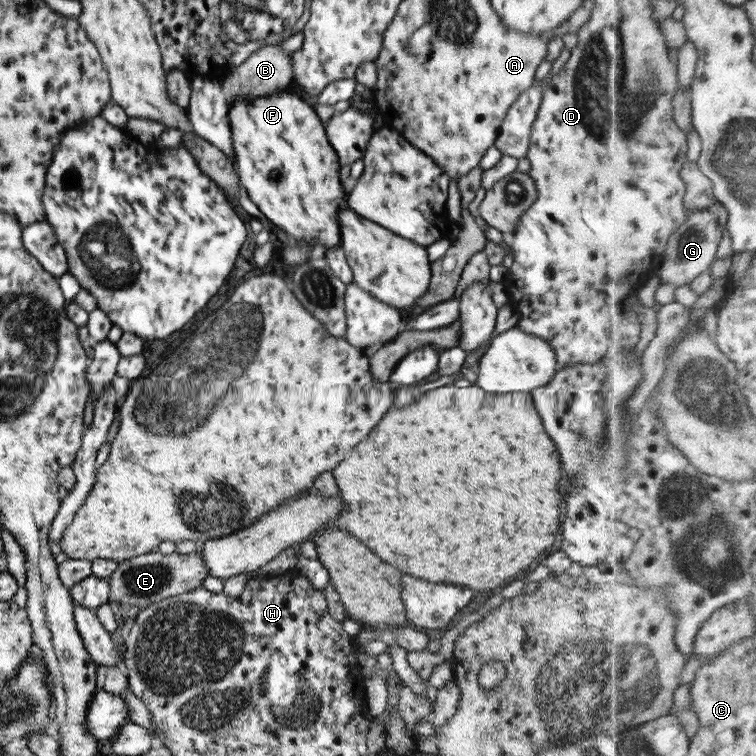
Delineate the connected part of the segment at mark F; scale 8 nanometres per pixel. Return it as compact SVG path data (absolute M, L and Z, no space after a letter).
M288 88L277 89L259 97L235 97L228 106L227 115L238 182L265 221L271 222L286 236L289 234L297 239L297 242L311 241L316 247L316 253L340 245L337 213L343 209L345 192L339 185L337 156L329 146L323 124L317 118L314 108Z

